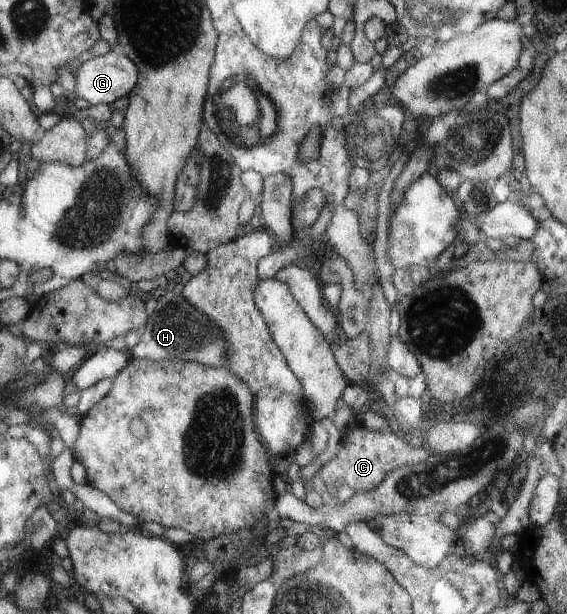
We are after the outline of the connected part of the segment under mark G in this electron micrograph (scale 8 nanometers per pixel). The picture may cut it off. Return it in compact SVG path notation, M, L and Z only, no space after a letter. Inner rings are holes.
M121 48L107 54L101 54L86 60L76 68L76 85L74 95L85 99L90 105L113 104L116 100L129 96L137 86L139 69L128 54Z

